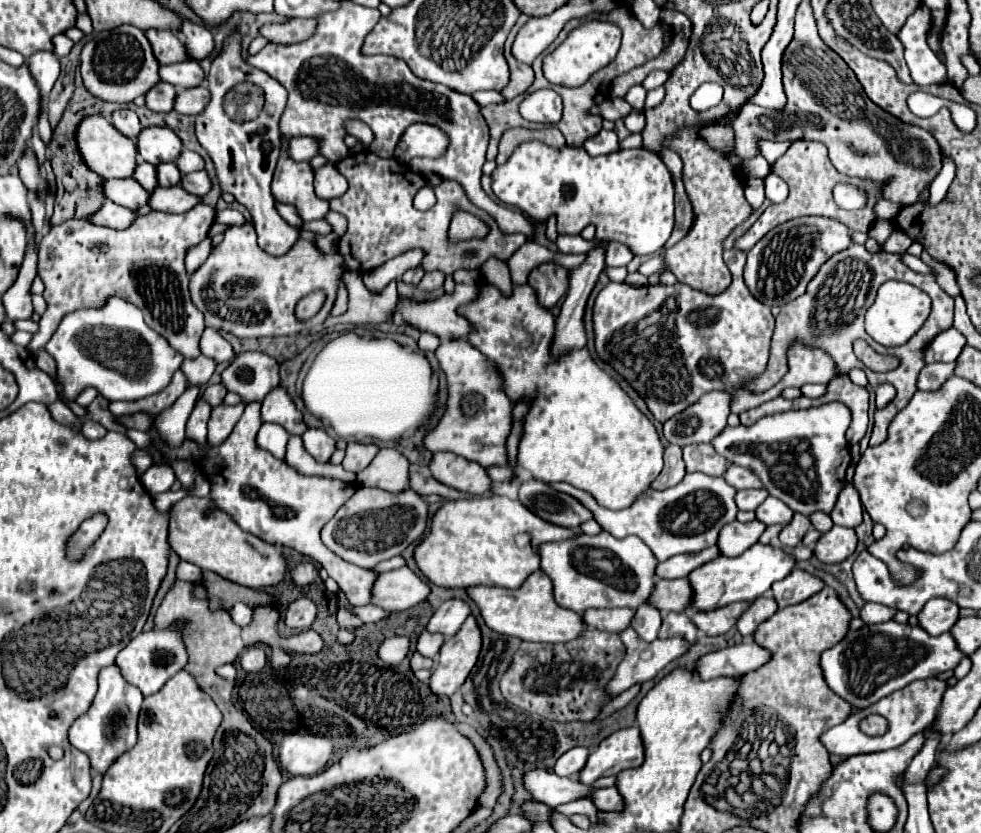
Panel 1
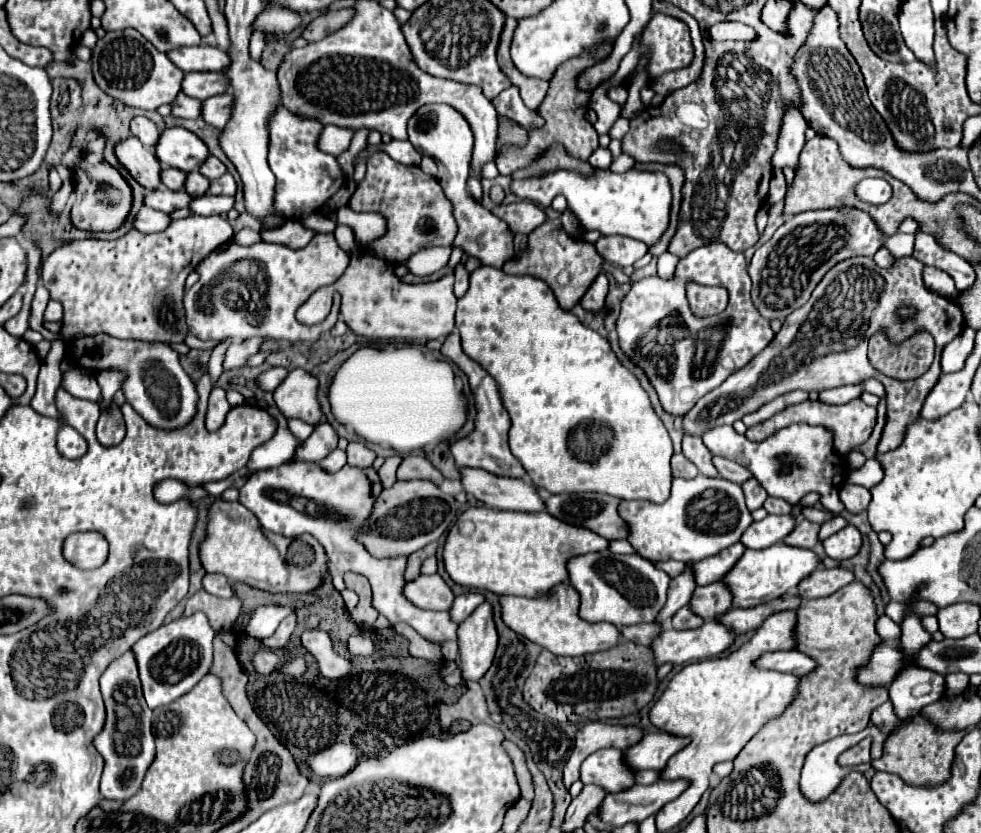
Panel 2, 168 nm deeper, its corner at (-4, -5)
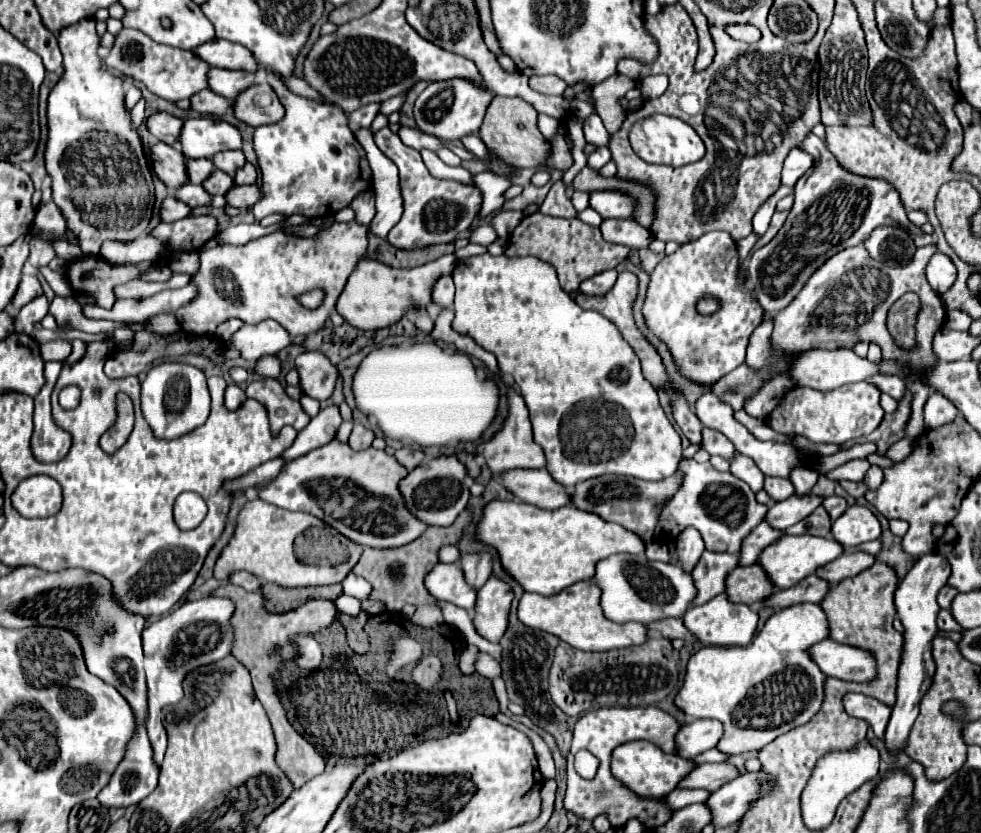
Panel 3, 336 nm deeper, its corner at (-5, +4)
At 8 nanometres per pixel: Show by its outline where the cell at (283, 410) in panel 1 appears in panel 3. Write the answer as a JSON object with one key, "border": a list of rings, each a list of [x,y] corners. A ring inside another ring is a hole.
{"border":[[[318,350],[302,352],[296,358],[296,370],[300,372],[300,388],[304,394],[316,400],[326,400],[332,396],[338,382],[338,368],[326,354]]]}

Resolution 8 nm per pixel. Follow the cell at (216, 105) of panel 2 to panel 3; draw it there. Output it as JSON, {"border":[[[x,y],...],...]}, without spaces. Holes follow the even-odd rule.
{"border":[[[266,82],[250,86],[234,100],[234,116],[250,126],[272,124],[284,118],[284,106]]]}

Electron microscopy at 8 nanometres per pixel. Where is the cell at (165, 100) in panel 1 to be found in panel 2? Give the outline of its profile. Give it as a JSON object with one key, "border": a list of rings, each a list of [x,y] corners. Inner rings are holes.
{"border":[[[179,93],[175,97],[175,103],[171,103],[171,107],[173,107],[171,113],[181,119],[199,119],[199,103],[201,101],[187,97],[185,93]]]}

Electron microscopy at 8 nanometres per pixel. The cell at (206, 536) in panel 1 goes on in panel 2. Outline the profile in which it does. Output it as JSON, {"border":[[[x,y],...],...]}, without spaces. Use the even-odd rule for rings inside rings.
{"border":[[[215,499],[209,505],[209,523],[205,539],[199,545],[199,559],[207,573],[221,573],[231,581],[241,581],[249,587],[267,593],[307,593],[319,587],[325,573],[325,553],[311,535],[285,539],[263,531],[241,503]]]}

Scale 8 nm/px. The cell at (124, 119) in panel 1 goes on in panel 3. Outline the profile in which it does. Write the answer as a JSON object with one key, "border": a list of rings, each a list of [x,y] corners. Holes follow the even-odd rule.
{"border":[[[158,112],[154,116],[150,116],[146,120],[148,124],[148,130],[152,132],[154,138],[158,138],[160,142],[168,144],[168,146],[174,146],[174,148],[180,148],[180,132],[182,132],[182,126],[184,126],[184,120],[182,118],[176,118],[172,114],[166,114],[166,112]]]}

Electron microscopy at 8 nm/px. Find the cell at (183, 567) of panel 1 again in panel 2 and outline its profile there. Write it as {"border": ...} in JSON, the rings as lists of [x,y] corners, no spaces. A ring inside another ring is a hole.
{"border":[[[207,573],[203,577],[203,589],[211,595],[217,595],[217,597],[233,597],[233,589],[231,589],[231,581],[225,579],[225,575],[213,575],[213,573]]]}

